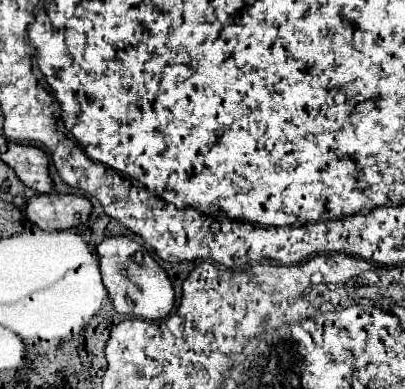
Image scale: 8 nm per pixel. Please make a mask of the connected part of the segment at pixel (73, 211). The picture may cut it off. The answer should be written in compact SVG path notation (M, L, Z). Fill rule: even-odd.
M37 193L25 201L25 217L43 231L83 225L91 213L91 201L83 195Z

